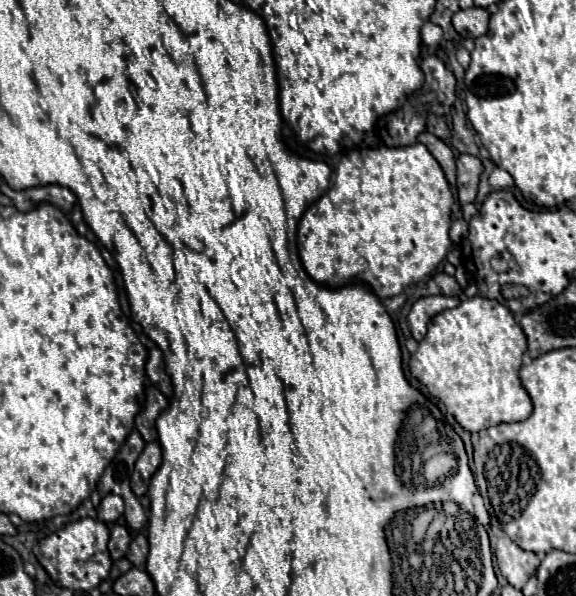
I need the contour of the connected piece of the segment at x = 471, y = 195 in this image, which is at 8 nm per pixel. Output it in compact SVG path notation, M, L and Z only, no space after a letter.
M458 155L458 159L456 159L456 185L459 202L462 206L475 201L480 173L482 173L482 163L478 157Z

